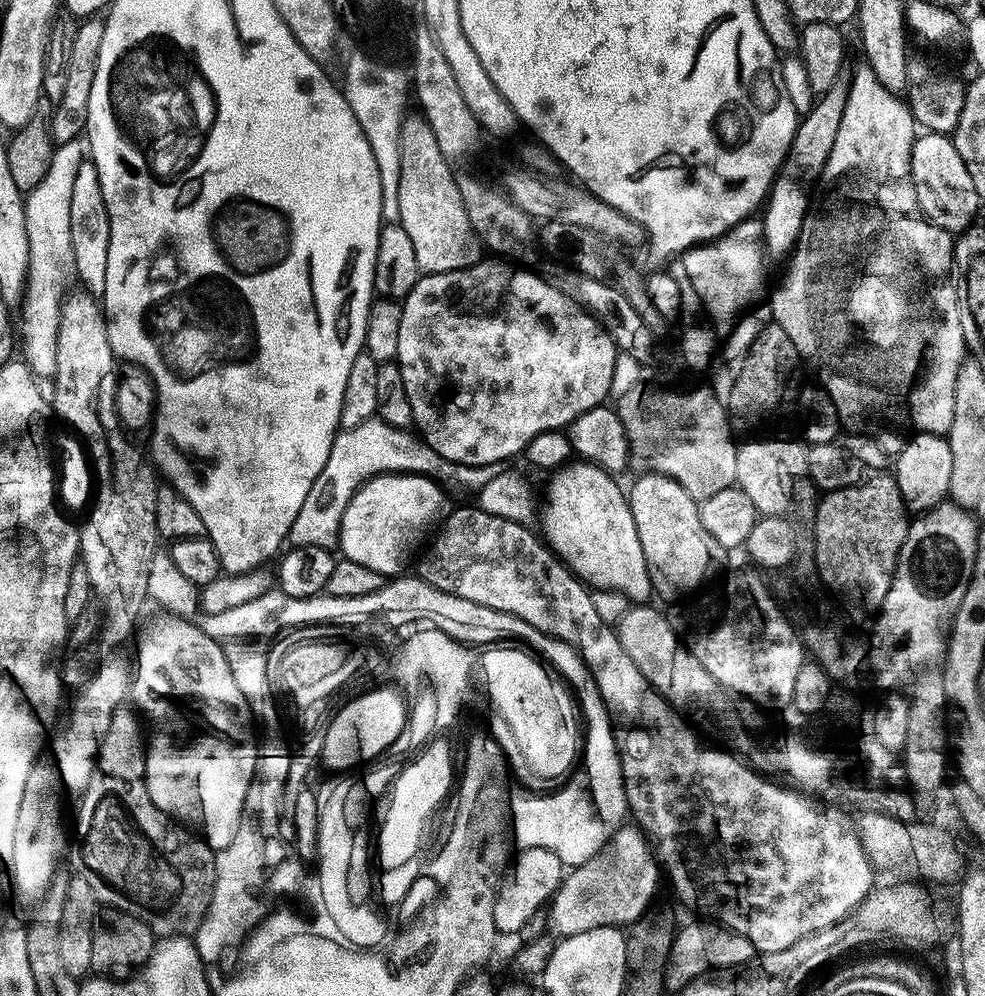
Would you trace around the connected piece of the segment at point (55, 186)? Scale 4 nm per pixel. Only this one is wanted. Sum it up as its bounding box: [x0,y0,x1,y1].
[18,139,86,378]

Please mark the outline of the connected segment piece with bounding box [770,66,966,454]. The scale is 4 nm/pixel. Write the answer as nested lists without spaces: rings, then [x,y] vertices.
[[[869,66],[855,69],[852,72],[849,98],[838,125],[834,144],[830,147],[829,157],[826,158],[824,169],[821,171],[814,199],[801,226],[800,236],[797,237],[796,245],[787,257],[788,269],[784,272],[784,281],[772,292],[772,315],[770,312],[771,319],[778,326],[782,326],[794,342],[801,361],[807,367],[809,364],[816,371],[816,376],[820,379],[817,380],[819,387],[823,388],[834,402],[836,412],[840,415],[841,425],[848,430],[867,429],[869,433],[874,434],[874,439],[878,441],[880,447],[892,454],[899,452],[902,447],[902,436],[899,436],[900,424],[909,424],[916,432],[946,434],[950,430],[950,422],[954,418],[954,386],[958,382],[958,370],[966,359],[964,353],[966,320],[962,315],[962,296],[952,277],[954,240],[945,228],[932,224],[925,216],[918,206],[918,194],[914,190],[912,181],[912,161],[917,137],[918,125],[907,103],[899,95],[882,86],[875,77],[874,70]]]

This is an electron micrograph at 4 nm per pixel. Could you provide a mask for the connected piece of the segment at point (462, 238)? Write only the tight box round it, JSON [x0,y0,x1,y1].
[398,115,482,273]

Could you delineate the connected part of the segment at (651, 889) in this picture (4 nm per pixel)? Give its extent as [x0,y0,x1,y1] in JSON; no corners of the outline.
[548,826,662,938]

